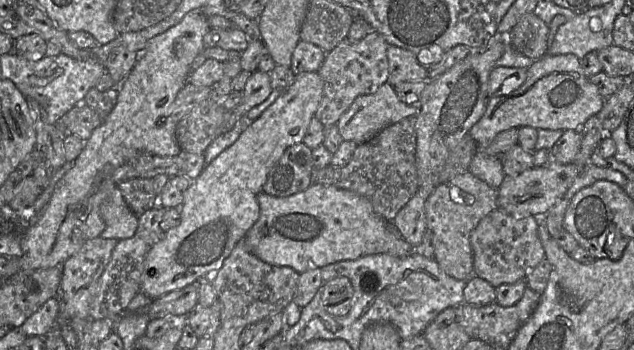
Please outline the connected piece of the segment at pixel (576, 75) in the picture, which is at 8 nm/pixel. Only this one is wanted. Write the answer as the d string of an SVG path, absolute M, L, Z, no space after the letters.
M574 54L544 55L527 69L526 81L520 88L505 96L488 100L484 115L472 126L469 136L478 145L469 171L490 187L498 189L505 173L501 159L490 156L485 149L501 132L524 126L549 130L580 130L593 115L601 111L605 99L586 77L580 60Z

